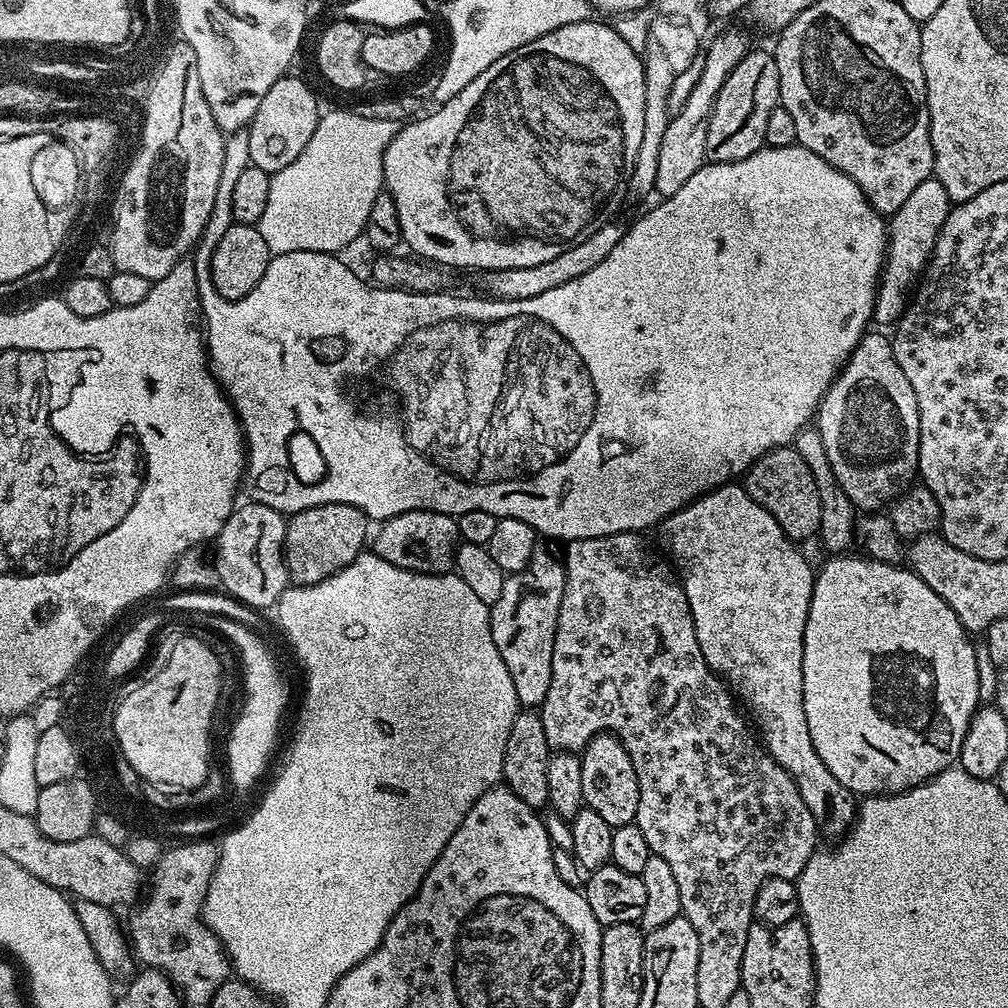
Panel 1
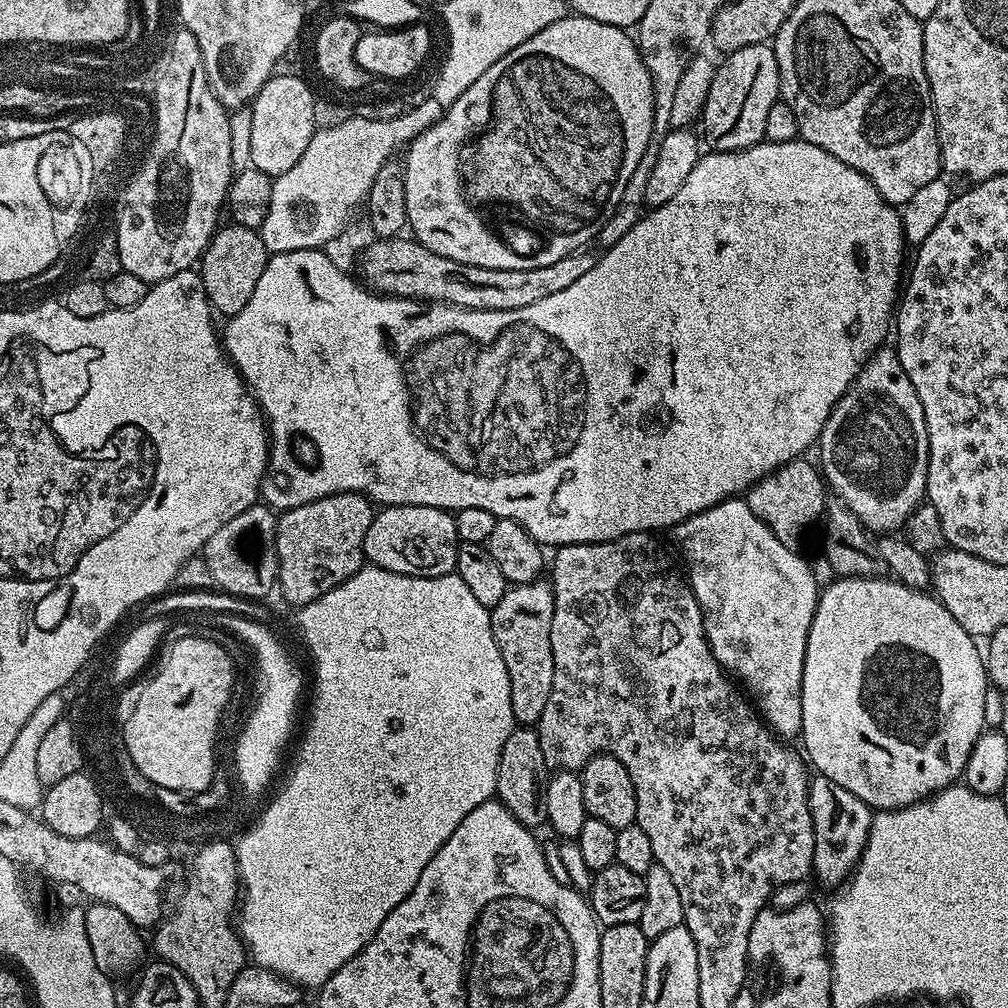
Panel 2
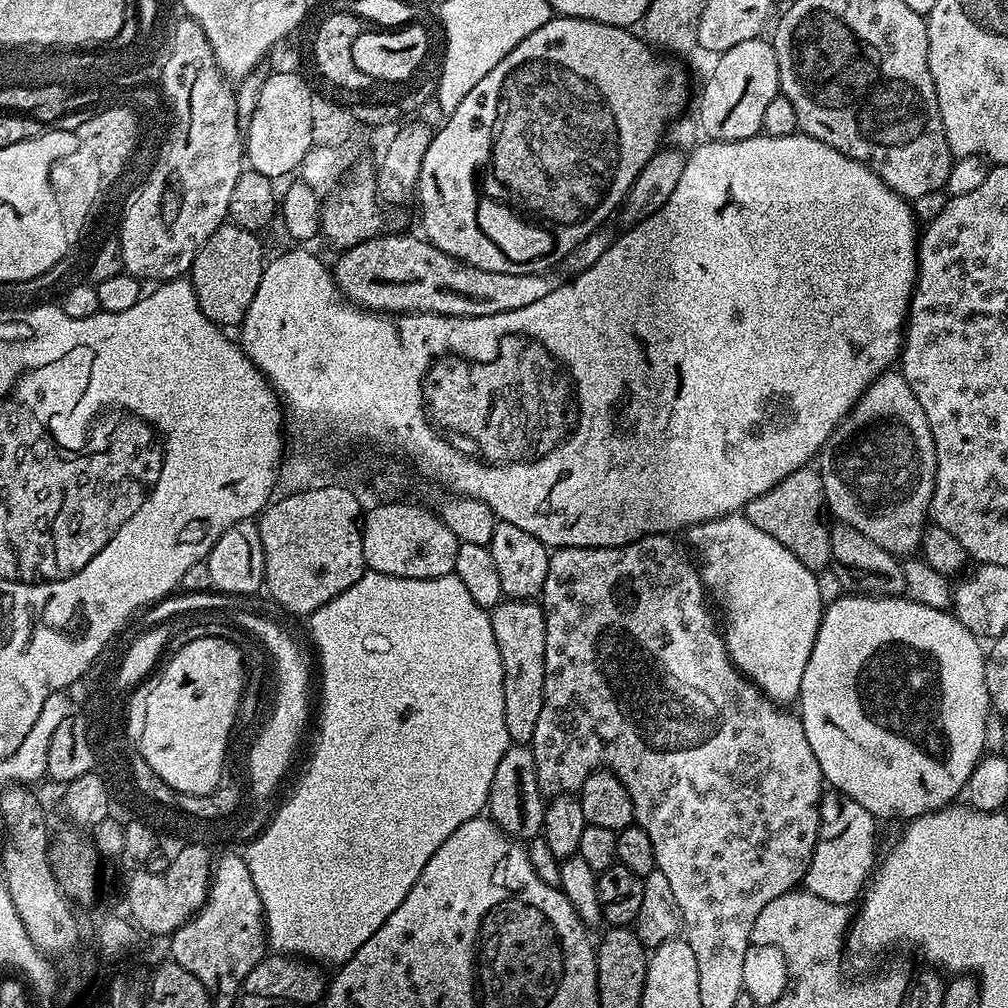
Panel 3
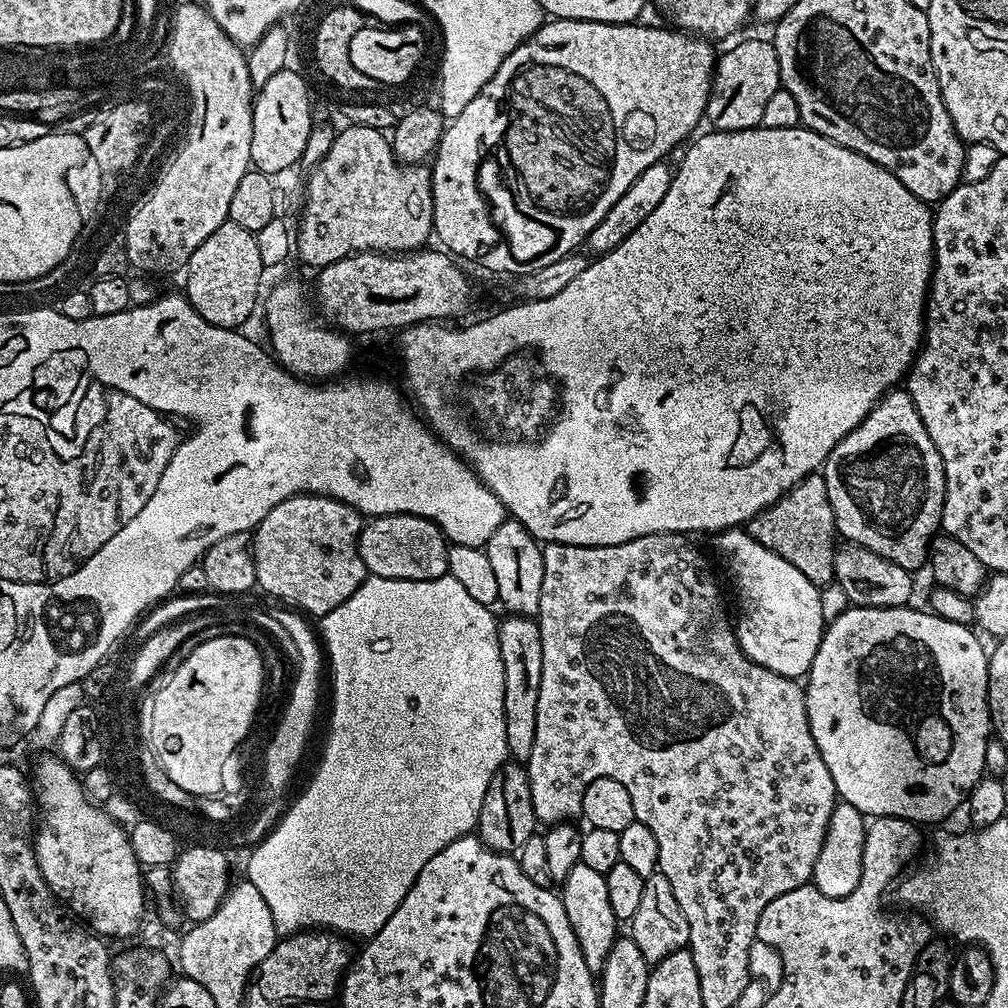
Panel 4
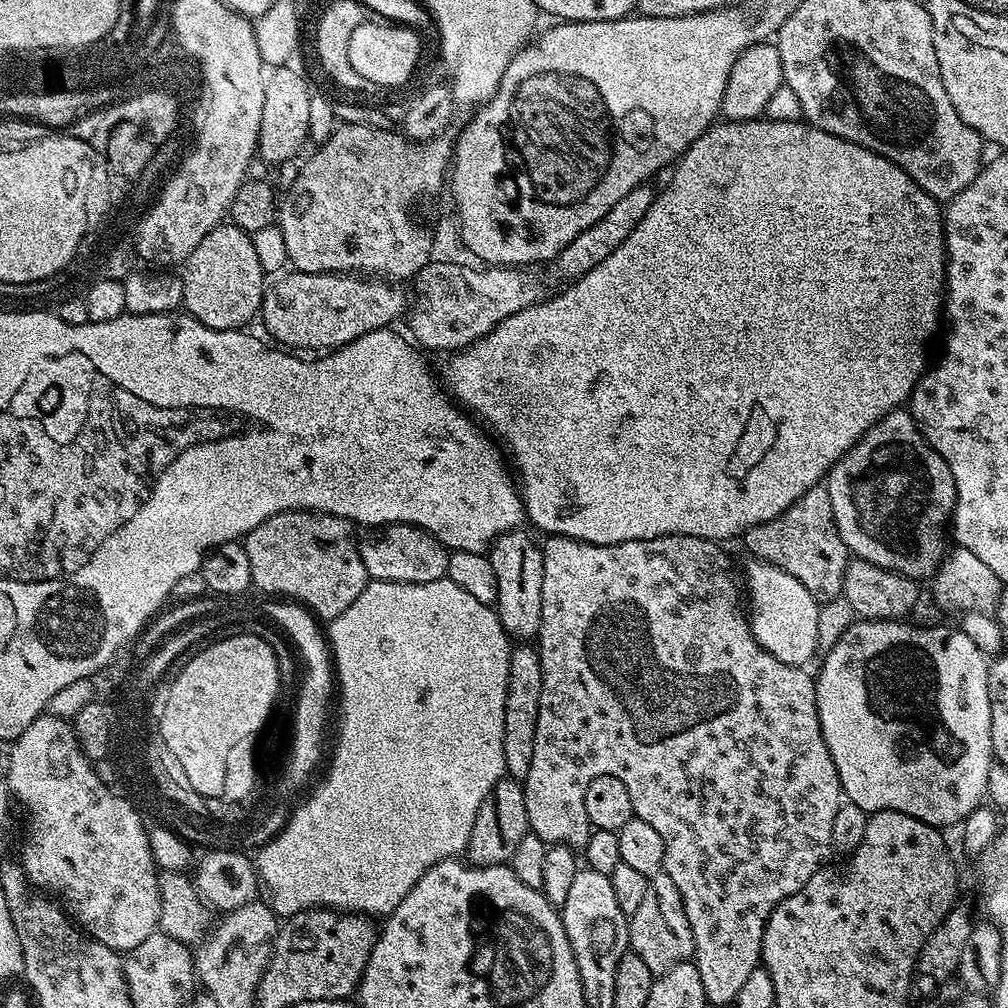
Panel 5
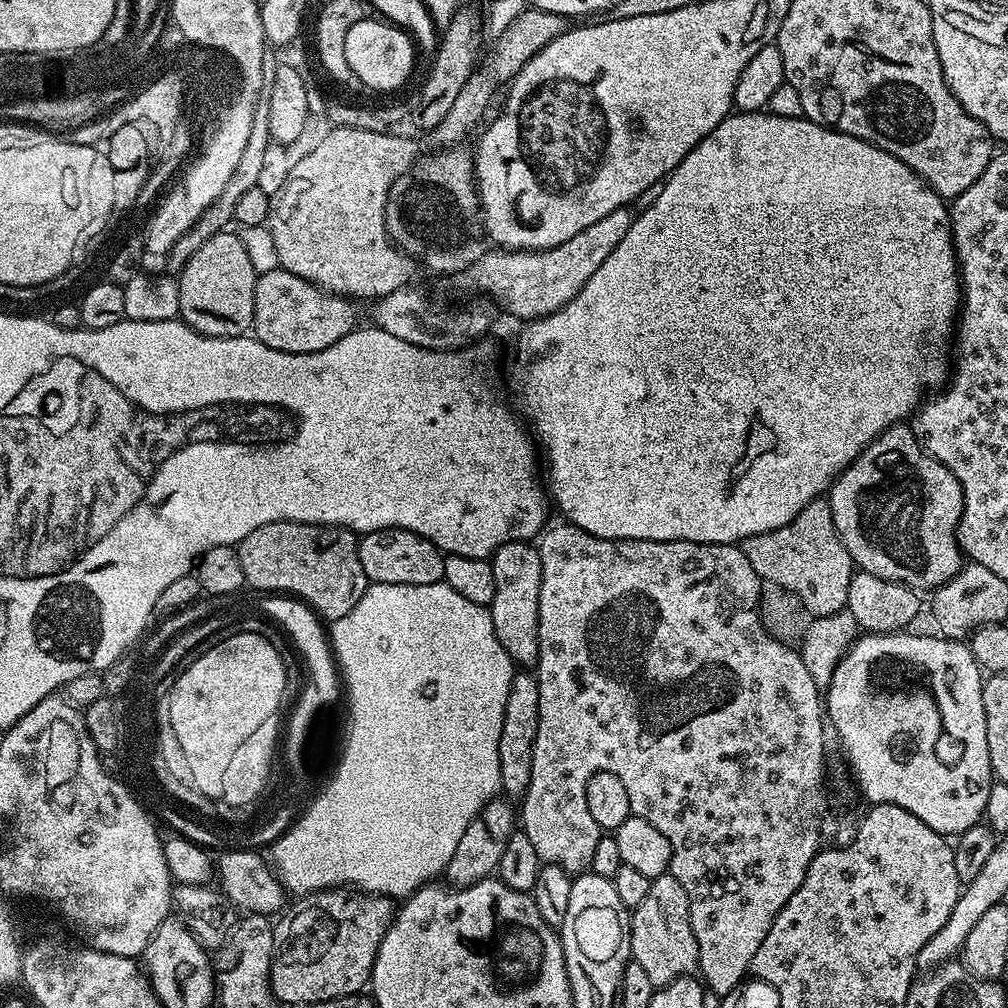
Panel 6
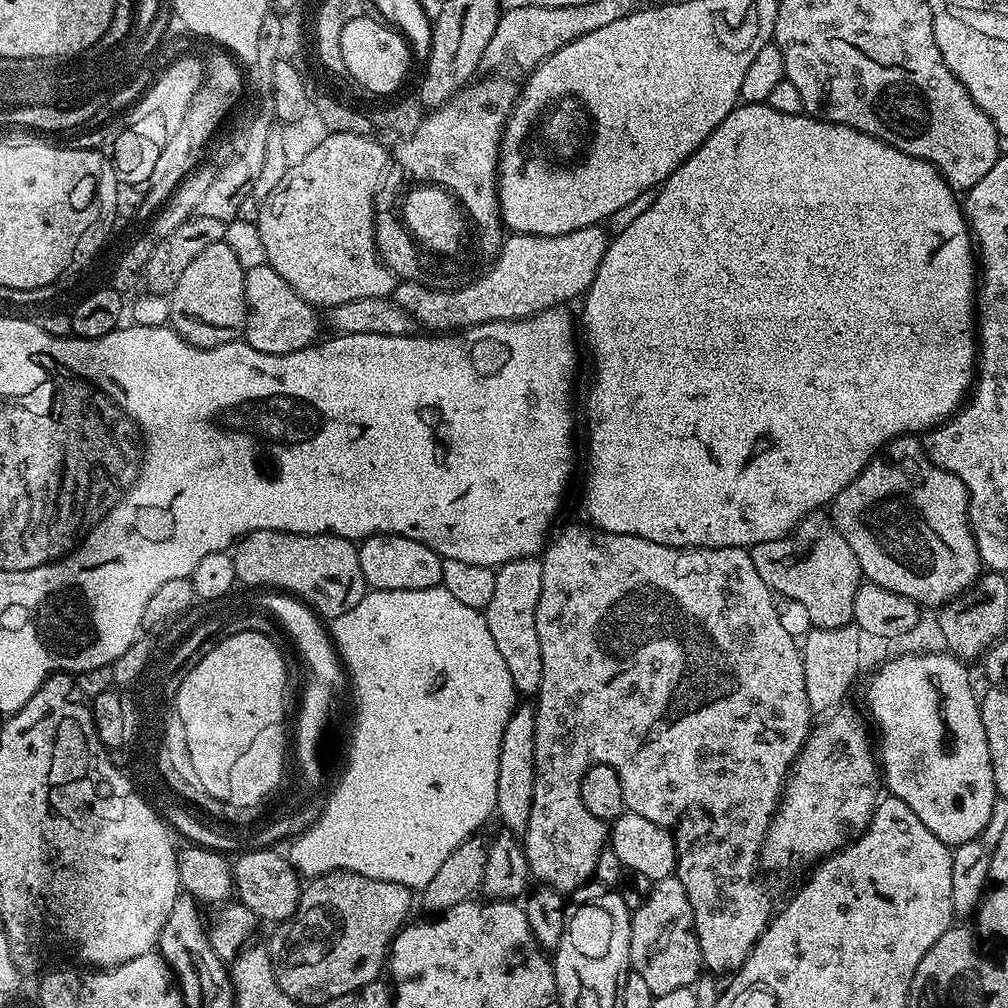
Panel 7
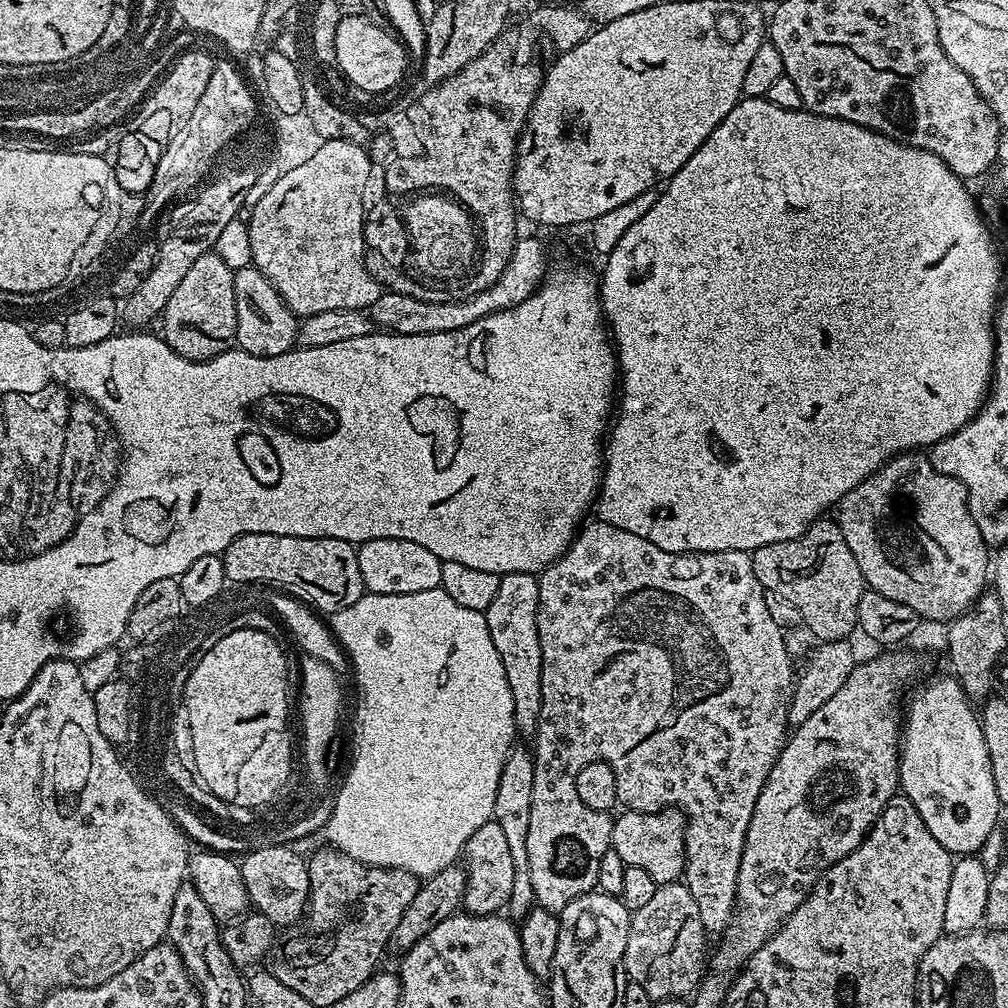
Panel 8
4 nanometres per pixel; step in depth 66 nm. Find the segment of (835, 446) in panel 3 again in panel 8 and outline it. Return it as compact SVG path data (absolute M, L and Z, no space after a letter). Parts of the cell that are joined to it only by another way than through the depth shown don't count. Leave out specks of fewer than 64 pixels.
M919 451L902 452L899 456L892 457L878 471L870 474L870 478L866 478L858 486L854 486L854 490L850 490L850 494L843 496L836 505L834 519L836 525L842 530L842 538L846 538L846 546L850 546L850 554L854 554L854 559L858 562L858 570L862 570L865 585L871 591L886 594L886 598L894 598L894 602L902 602L902 606L910 606L910 610L914 610L920 615L921 620L950 622L962 615L986 591L986 585L990 580L990 545L982 538L982 530L978 530L978 526L970 514L966 486L962 486L962 482L958 482L958 478L934 470L927 455L921 454Z

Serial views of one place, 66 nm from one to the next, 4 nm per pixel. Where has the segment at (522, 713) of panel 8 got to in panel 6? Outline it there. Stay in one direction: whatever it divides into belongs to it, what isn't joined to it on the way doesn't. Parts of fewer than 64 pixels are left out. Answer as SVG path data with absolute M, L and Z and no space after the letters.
M511 540L509 544L503 544L490 559L496 587L490 605L494 634L498 642L502 642L502 650L510 654L513 665L535 665L536 659L540 657L538 642L538 594L542 586L540 549L523 540Z

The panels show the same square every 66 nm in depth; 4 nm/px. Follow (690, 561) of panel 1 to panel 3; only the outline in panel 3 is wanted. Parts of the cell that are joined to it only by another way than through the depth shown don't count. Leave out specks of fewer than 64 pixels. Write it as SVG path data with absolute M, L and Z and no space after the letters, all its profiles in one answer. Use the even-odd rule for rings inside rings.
M742 514L696 524L687 529L686 536L692 543L694 556L696 551L700 580L707 595L717 609L720 607L724 611L722 635L728 657L769 700L781 706L791 705L791 700L793 703L799 697L802 674L806 674L806 662L812 653L814 638L826 607L819 598L817 573L802 566L802 562L798 562L798 558L794 558L794 554L790 554L790 550L786 550L778 538L770 538L766 530L758 530L758 526L754 526L754 522ZM825 791L820 797L820 830L812 861L802 881L803 891L814 894L818 898L826 898L826 902L851 905L851 900L855 901L863 893L878 863L876 824L878 825L877 817L872 816L870 810L866 810L866 806L858 806L858 802L854 802L854 798L850 798L845 792Z

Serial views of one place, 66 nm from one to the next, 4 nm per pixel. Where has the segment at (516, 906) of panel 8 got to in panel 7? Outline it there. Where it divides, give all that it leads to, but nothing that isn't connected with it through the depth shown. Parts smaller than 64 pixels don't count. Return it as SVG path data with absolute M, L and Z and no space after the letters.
M521 703L510 714L506 730L502 730L502 750L498 754L498 794L495 815L505 829L513 834L522 834L530 822L530 806L534 798L534 734L536 733L536 713L533 705Z

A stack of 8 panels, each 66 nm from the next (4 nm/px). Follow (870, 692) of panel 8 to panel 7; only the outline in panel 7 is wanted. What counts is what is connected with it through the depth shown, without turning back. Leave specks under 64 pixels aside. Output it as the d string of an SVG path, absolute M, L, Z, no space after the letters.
M833 711L825 724L817 723L813 727L808 733L808 741L788 773L780 803L772 815L764 844L760 847L760 862L765 869L777 868L784 872L787 868L800 868L803 864L815 865L824 857L851 844L872 821L882 796L882 769L874 755L874 740L868 737L867 723L864 725L852 712L840 711Z

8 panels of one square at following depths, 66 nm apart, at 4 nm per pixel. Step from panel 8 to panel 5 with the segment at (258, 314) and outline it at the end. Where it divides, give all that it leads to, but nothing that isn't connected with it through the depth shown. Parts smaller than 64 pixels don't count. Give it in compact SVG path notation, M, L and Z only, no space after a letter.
M285 271L277 275L276 280L264 289L262 305L262 320L264 328L273 336L271 339L277 345L288 350L304 350L300 348L324 348L320 350L335 350L362 338L362 334L370 334L379 328L395 325L395 320L404 312L408 304L408 296L401 285L389 282L384 278L369 278L364 274L349 274L347 272L297 272Z

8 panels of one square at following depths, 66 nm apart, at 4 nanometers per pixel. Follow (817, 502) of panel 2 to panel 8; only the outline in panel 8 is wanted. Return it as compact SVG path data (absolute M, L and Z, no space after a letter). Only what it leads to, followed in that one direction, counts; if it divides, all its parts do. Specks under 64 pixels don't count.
M835 519L815 520L798 538L767 544L750 555L754 574L758 574L764 591L793 604L817 641L847 641L857 626L858 602L862 602L866 585L862 570L858 570L858 562L854 554L850 554L850 546L846 546L846 538L842 538L842 530Z

